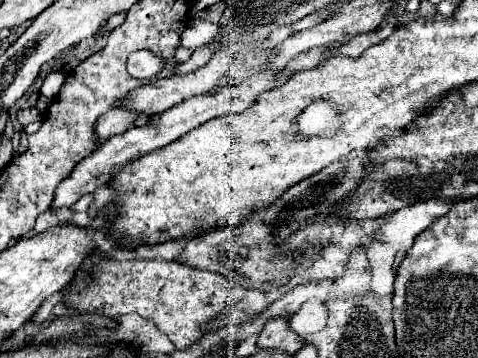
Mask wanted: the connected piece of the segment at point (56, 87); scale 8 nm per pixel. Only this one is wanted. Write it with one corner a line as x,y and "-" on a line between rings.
59,70
48,74
43,81
40,93
50,100
56,98
65,79
65,70

